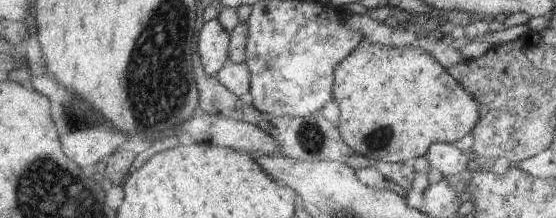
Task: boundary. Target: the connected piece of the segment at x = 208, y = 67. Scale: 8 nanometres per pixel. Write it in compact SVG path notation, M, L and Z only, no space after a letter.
M218 19L207 21L199 33L199 58L203 54L203 68L209 76L216 77L230 62L230 32Z

